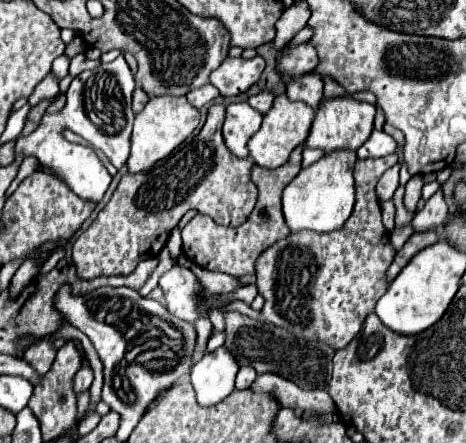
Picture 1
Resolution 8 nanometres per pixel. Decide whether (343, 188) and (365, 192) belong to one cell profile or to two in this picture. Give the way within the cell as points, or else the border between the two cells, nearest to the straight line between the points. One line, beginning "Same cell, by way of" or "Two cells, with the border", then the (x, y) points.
Two cells, with the border (291, 232), (297, 233), (303, 230), (310, 230), (319, 234), (331, 233), (344, 226), (344, 223), (350, 218), (355, 205), (353, 168), (357, 158)

